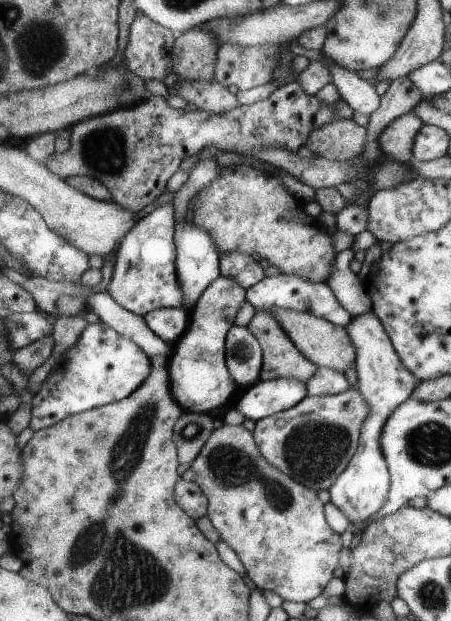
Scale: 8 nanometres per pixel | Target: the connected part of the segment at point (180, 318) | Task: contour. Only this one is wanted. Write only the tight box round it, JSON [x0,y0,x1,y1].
[144,307,191,346]

